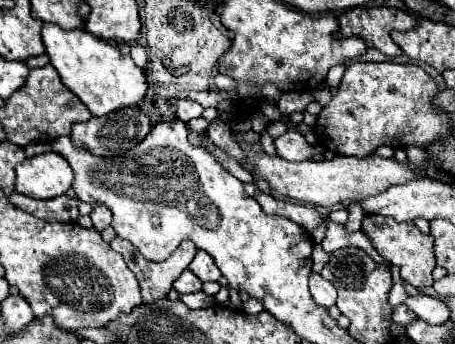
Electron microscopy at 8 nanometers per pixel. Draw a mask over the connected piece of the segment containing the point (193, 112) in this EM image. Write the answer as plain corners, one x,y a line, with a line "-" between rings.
180,99
180,101
178,101
178,111
176,111
176,115
178,115
178,119
182,119
184,123
188,123
190,119
200,117
200,115
202,115
202,111
204,111
204,109
202,109
196,101

